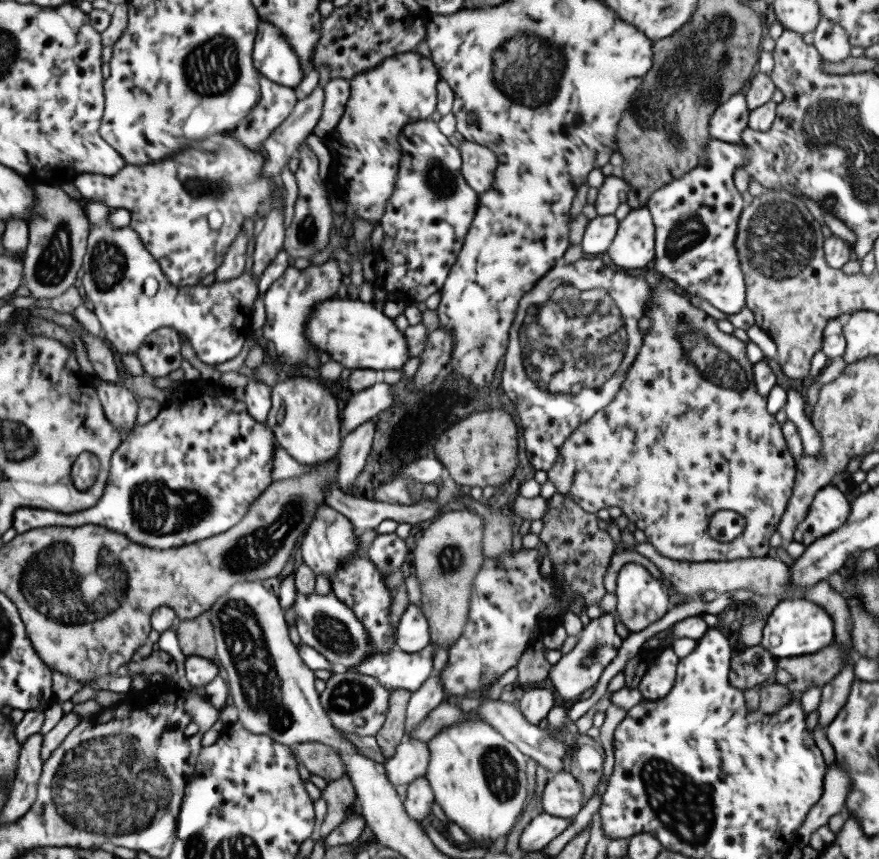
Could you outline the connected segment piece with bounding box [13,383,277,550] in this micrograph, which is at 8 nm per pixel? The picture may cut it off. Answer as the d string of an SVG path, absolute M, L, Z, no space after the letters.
M199 383L193 384L188 388L186 394L175 394L154 420L151 420L148 424L136 424L135 427L126 434L120 447L116 450L116 453L111 456L111 471L109 472L104 494L94 506L84 511L73 512L72 514L58 514L58 512L50 512L50 510L24 506L15 510L13 527L14 530L17 530L17 534L22 534L27 530L54 526L54 524L56 524L56 526L70 526L70 528L96 525L108 528L108 530L114 531L115 533L123 534L133 543L148 548L166 550L189 545L193 542L216 536L221 532L226 532L226 530L237 525L238 522L245 517L248 509L253 505L253 501L256 501L264 490L268 488L268 485L273 482L272 471L274 465L272 453L274 453L274 443L277 443L277 440L275 439L272 429L265 426L264 423L254 420L254 417L249 415L247 404L243 400L233 399L230 394L211 396L201 388Z

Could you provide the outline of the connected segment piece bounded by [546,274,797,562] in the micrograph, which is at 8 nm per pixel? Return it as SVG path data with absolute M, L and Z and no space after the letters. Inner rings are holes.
M656 275L648 278L651 281L653 297L646 305L644 317L652 320L652 327L647 332L642 332L642 348L633 367L628 371L622 388L616 393L614 402L608 408L599 410L588 422L583 422L567 439L560 449L560 455L556 459L555 465L546 470L548 480L554 483L557 492L569 496L578 506L586 512L597 513L602 508L618 506L629 520L634 521L638 529L642 530L652 546L664 556L672 560L686 562L706 562L706 561L727 561L750 557L766 557L770 550L770 538L777 530L782 515L792 496L795 476L797 473L796 460L784 440L781 424L776 421L773 414L767 409L767 400L758 394L753 375L753 364L747 357L747 343L740 341L731 334L724 333L718 329L718 321L700 309L696 303L681 292L677 287L664 282ZM717 510L734 510L744 516L746 525L741 534L730 542L724 544L710 537L708 524L711 516Z

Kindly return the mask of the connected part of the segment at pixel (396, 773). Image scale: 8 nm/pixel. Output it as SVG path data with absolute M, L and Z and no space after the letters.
M409 738L402 740L396 752L385 761L384 768L392 785L410 785L427 771L429 748L427 742Z

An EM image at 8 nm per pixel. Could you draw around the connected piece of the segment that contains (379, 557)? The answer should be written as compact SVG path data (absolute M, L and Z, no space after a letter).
M394 532L385 535L378 534L370 544L367 555L381 574L387 576L400 569L406 560L407 550L404 539L398 537Z

